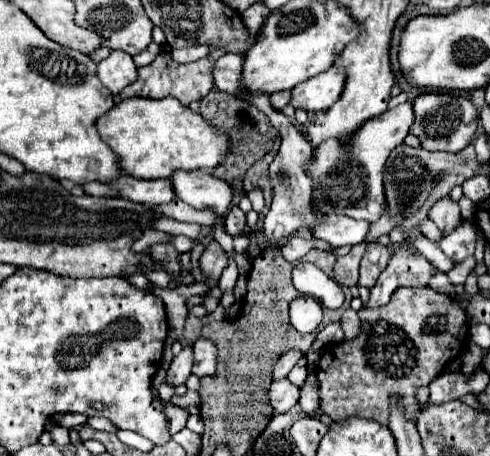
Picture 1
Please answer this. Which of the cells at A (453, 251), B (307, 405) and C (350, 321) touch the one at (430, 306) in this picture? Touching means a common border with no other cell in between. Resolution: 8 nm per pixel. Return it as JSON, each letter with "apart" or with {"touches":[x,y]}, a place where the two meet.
{"A":"apart","B":{"touches":[318,387]},"C":{"touches":[360,328]}}

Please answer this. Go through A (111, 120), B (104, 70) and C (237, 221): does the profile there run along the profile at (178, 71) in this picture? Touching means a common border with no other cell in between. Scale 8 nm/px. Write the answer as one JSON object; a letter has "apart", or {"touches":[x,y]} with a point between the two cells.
{"A":{"touches":[156,98]},"B":{"touches":[130,84]},"C":"apart"}

